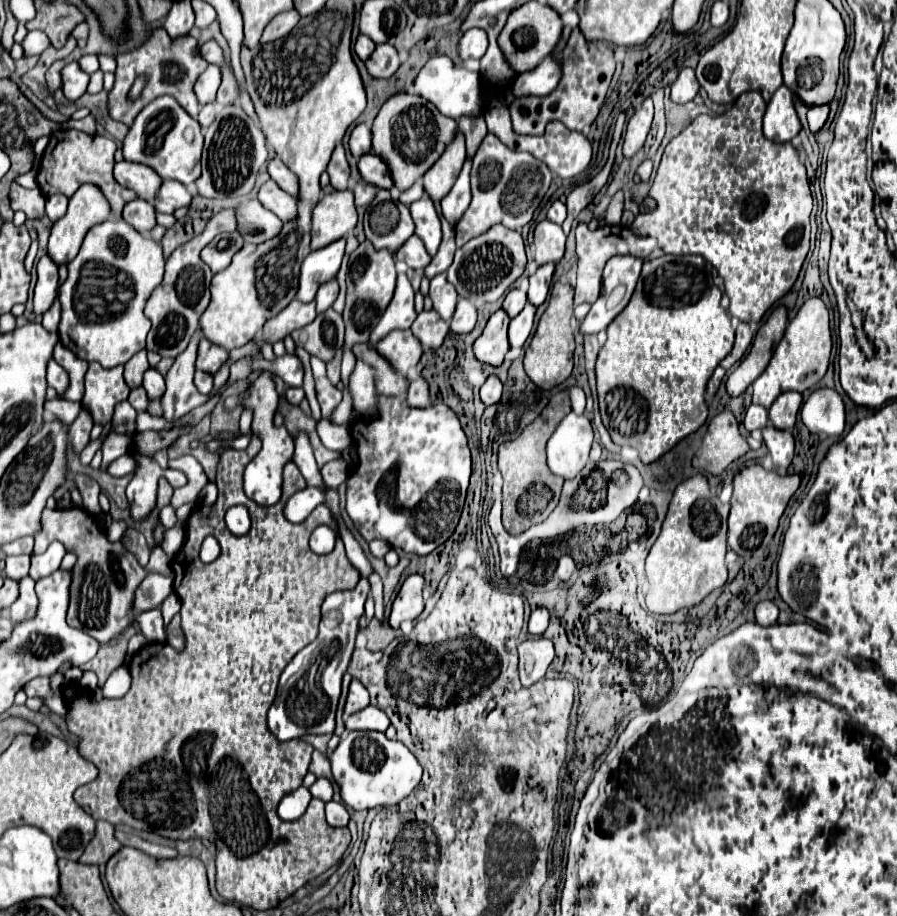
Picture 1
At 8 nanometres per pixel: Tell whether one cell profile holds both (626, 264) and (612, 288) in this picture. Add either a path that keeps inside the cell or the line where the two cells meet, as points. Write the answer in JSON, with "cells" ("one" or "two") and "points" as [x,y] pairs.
{"cells":"one","points":[[614,280]]}

